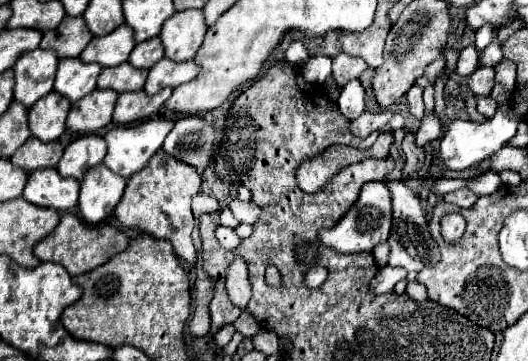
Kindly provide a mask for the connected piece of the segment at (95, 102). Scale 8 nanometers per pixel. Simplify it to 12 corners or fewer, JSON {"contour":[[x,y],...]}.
{"contour":[[117,92],[71,104],[67,130],[93,134],[111,122]]}

